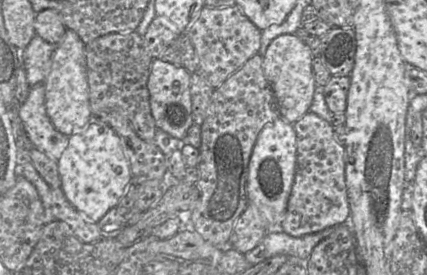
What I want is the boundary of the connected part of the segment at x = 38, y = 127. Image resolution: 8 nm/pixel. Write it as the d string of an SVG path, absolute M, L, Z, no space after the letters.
M44 85L31 88L24 104L18 107L18 114L32 146L57 162L69 137L57 131L49 119L44 92Z

